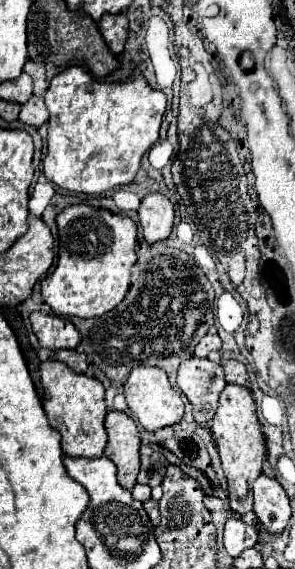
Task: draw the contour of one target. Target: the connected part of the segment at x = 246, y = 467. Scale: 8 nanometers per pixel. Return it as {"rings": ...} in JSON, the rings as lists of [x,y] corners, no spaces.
{"rings":[[[227,384],[219,398],[217,416],[211,424],[211,434],[219,442],[219,456],[221,456],[221,468],[227,480],[227,496],[229,506],[237,514],[247,514],[253,508],[253,482],[263,472],[263,462],[267,458],[267,446],[265,446],[265,432],[257,418],[255,400],[251,396],[249,388],[241,388],[237,384]]]}

